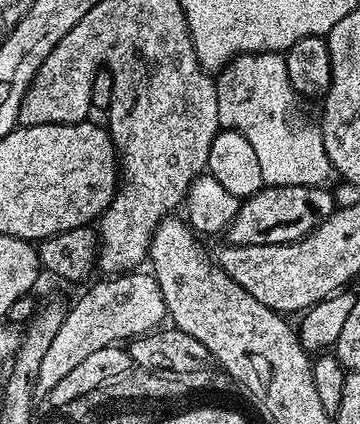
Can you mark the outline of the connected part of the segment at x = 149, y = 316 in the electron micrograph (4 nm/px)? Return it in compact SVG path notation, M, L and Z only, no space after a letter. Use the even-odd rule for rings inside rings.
M129 271L127 274L104 278L90 287L74 304L67 309L62 327L58 328L53 343L38 367L36 381L37 395L47 396L50 388L67 376L80 361L86 360L93 352L115 344L140 337L157 329L167 317L162 290L150 272Z

